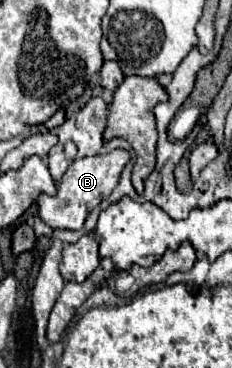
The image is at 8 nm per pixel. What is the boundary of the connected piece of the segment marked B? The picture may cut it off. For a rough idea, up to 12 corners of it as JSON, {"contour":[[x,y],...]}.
{"contour":[[130,153],[76,159],[56,195],[38,197],[52,229],[82,229]]}

